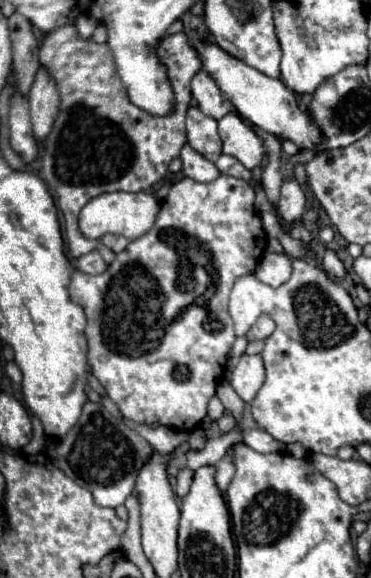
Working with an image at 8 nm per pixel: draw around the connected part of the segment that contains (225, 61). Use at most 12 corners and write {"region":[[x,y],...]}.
{"region":[[194,48],[242,118],[302,150],[316,126],[282,80],[224,52]]}

